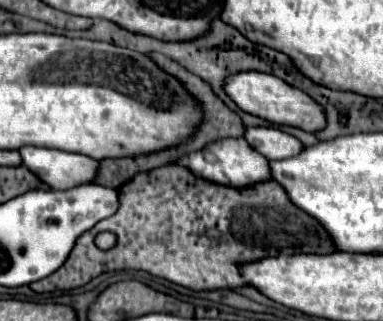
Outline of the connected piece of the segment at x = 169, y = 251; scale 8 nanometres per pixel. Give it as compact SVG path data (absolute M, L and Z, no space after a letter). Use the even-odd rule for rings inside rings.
M167 165L159 167L147 173L139 173L133 181L123 185L119 189L119 201L121 207L113 217L107 217L99 221L95 227L85 231L73 245L71 255L67 261L49 277L39 279L37 283L31 283L31 289L37 293L45 291L57 291L57 289L75 289L91 279L99 277L107 271L121 271L121 269L143 269L149 271L155 277L169 279L173 283L179 283L183 287L189 287L193 291L213 291L213 289L237 289L247 285L247 281L231 269L233 265L241 263L253 263L263 257L275 257L275 255L297 255L297 253L317 253L327 255L335 253L337 247L331 241L331 235L315 221L315 217L303 213L303 209L291 205L287 193L283 193L283 187L277 181L257 183L245 189L235 189L227 185L215 183L195 177L195 173L189 173L189 169L183 169L181 165ZM111 231L117 237L115 247L103 251L95 245L97 233Z

